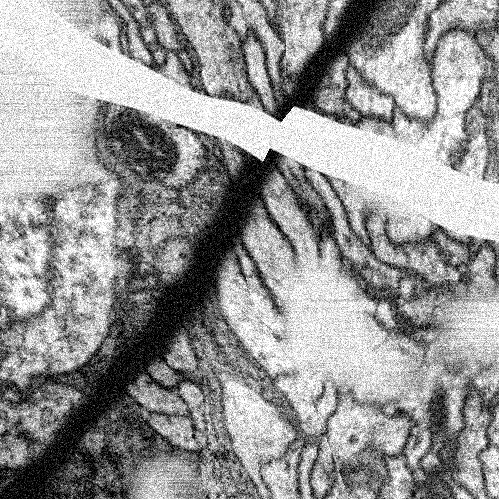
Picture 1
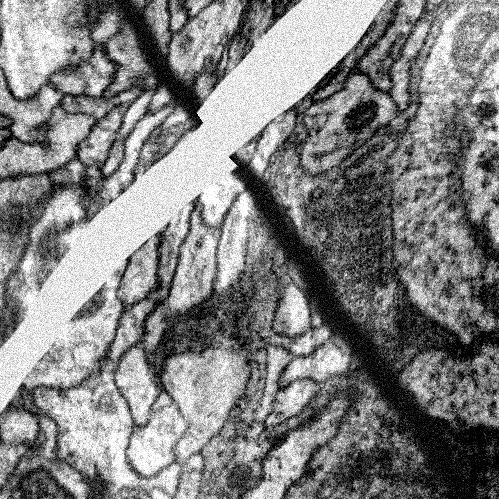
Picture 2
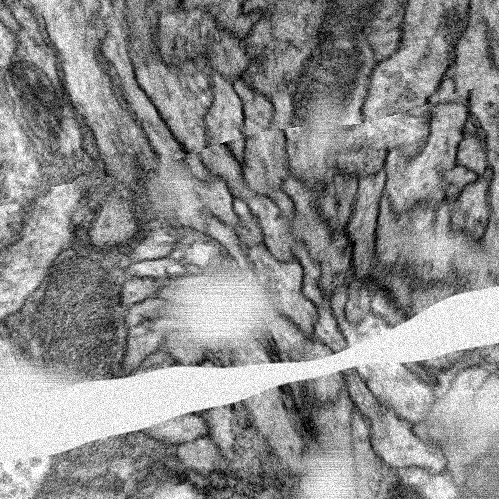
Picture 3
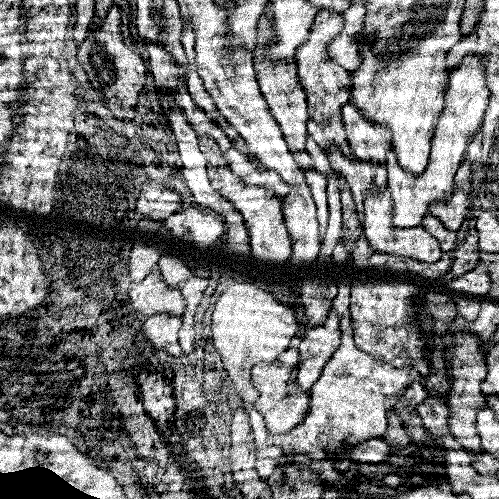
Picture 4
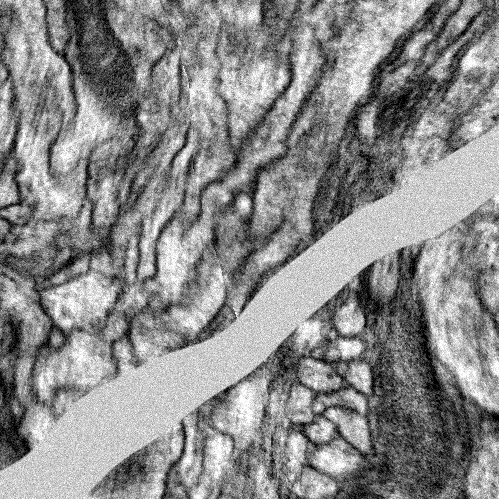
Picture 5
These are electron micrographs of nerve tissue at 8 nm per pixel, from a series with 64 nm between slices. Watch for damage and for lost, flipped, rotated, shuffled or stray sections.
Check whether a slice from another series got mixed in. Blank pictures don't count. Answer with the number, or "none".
none

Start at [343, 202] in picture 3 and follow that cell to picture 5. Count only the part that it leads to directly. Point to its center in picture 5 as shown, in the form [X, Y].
[154, 113]

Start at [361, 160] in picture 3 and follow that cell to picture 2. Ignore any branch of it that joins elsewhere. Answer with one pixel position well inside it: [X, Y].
[86, 79]

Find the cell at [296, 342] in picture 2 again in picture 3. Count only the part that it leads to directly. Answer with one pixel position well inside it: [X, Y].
[189, 354]

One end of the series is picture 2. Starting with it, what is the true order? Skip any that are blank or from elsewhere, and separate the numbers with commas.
2, 4, 1, 5, 3

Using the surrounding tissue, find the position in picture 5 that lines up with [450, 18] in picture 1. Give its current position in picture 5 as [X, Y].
[52, 69]

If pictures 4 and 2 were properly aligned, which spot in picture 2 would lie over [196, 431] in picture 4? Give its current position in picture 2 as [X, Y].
[241, 487]

